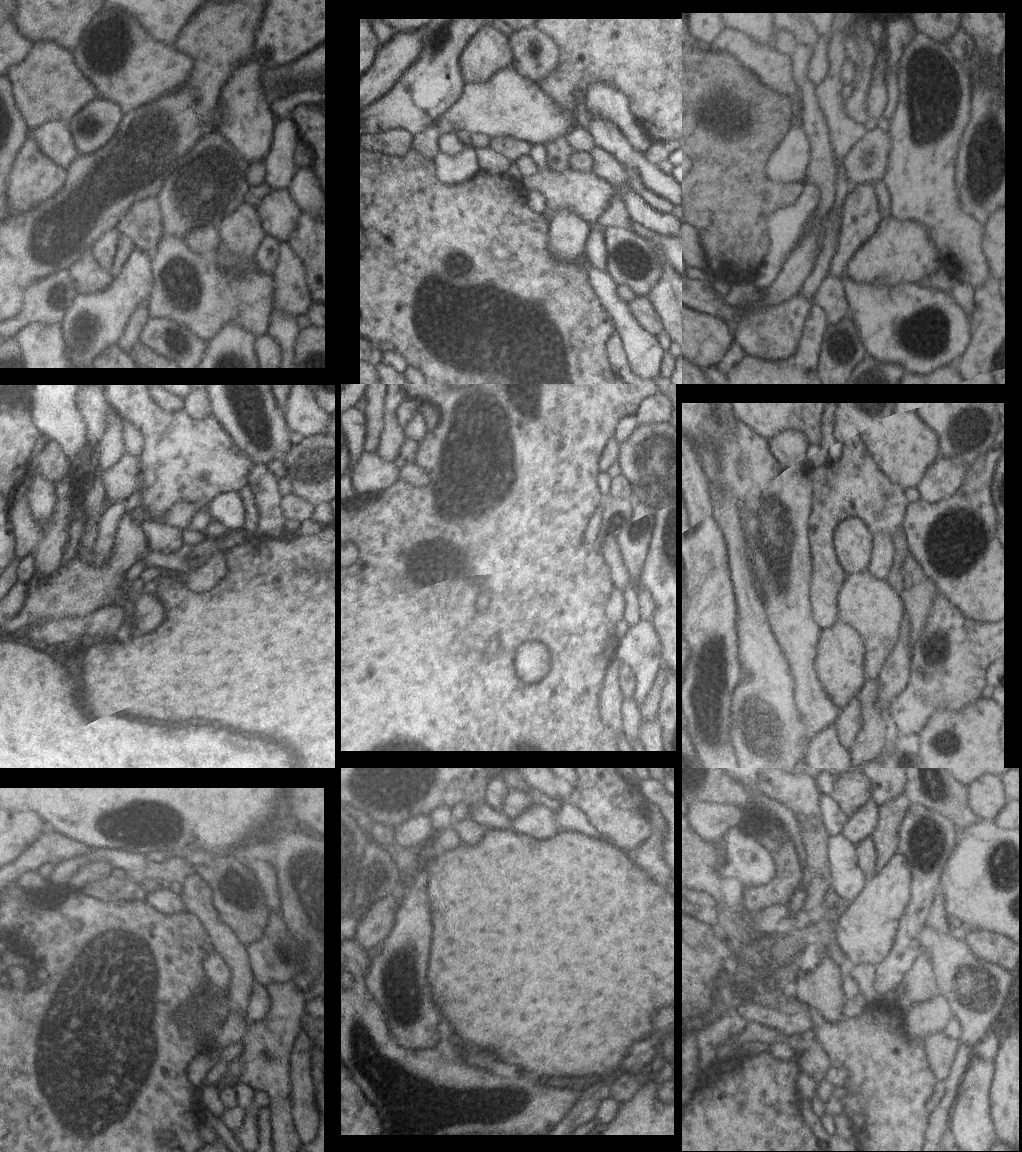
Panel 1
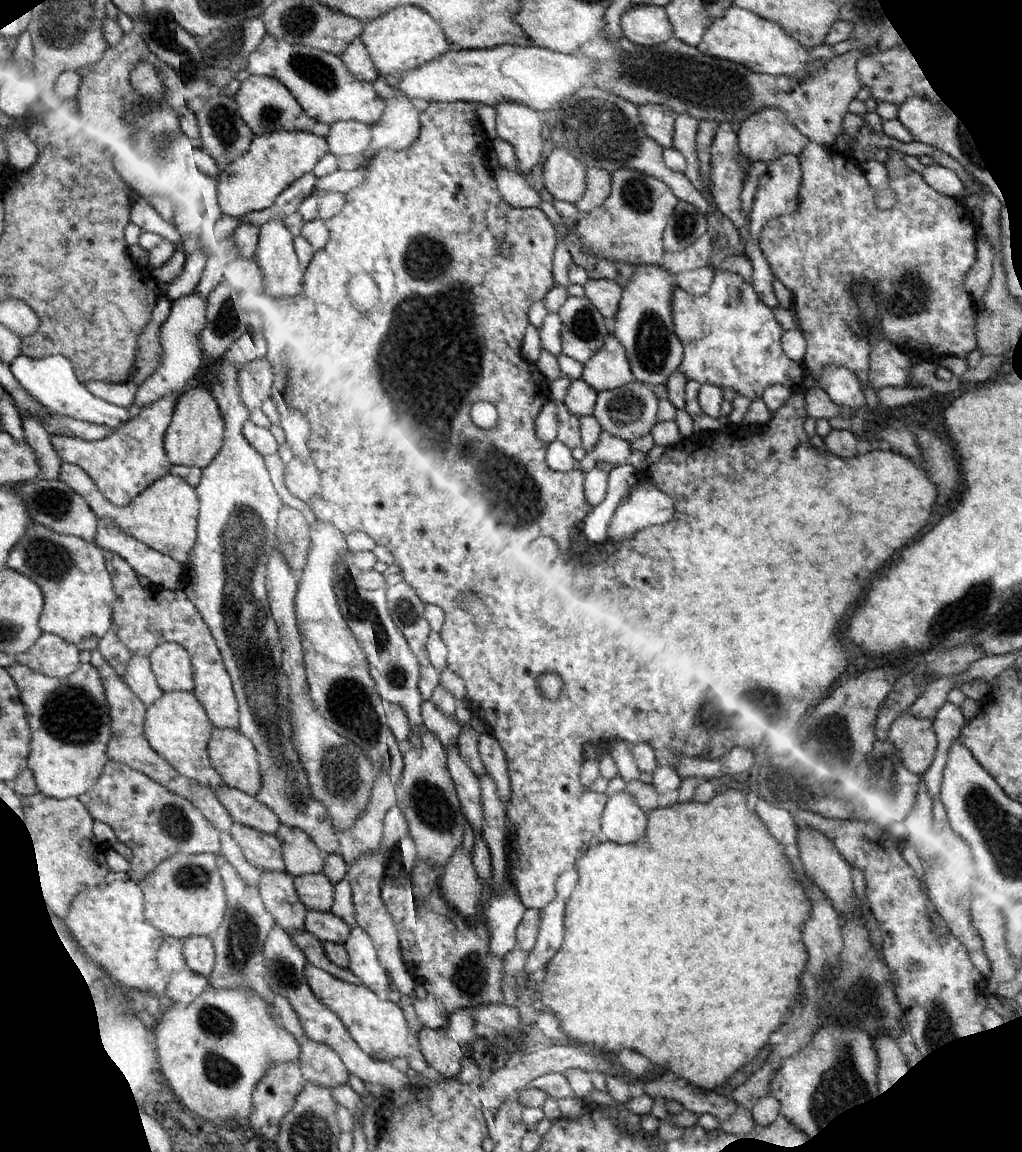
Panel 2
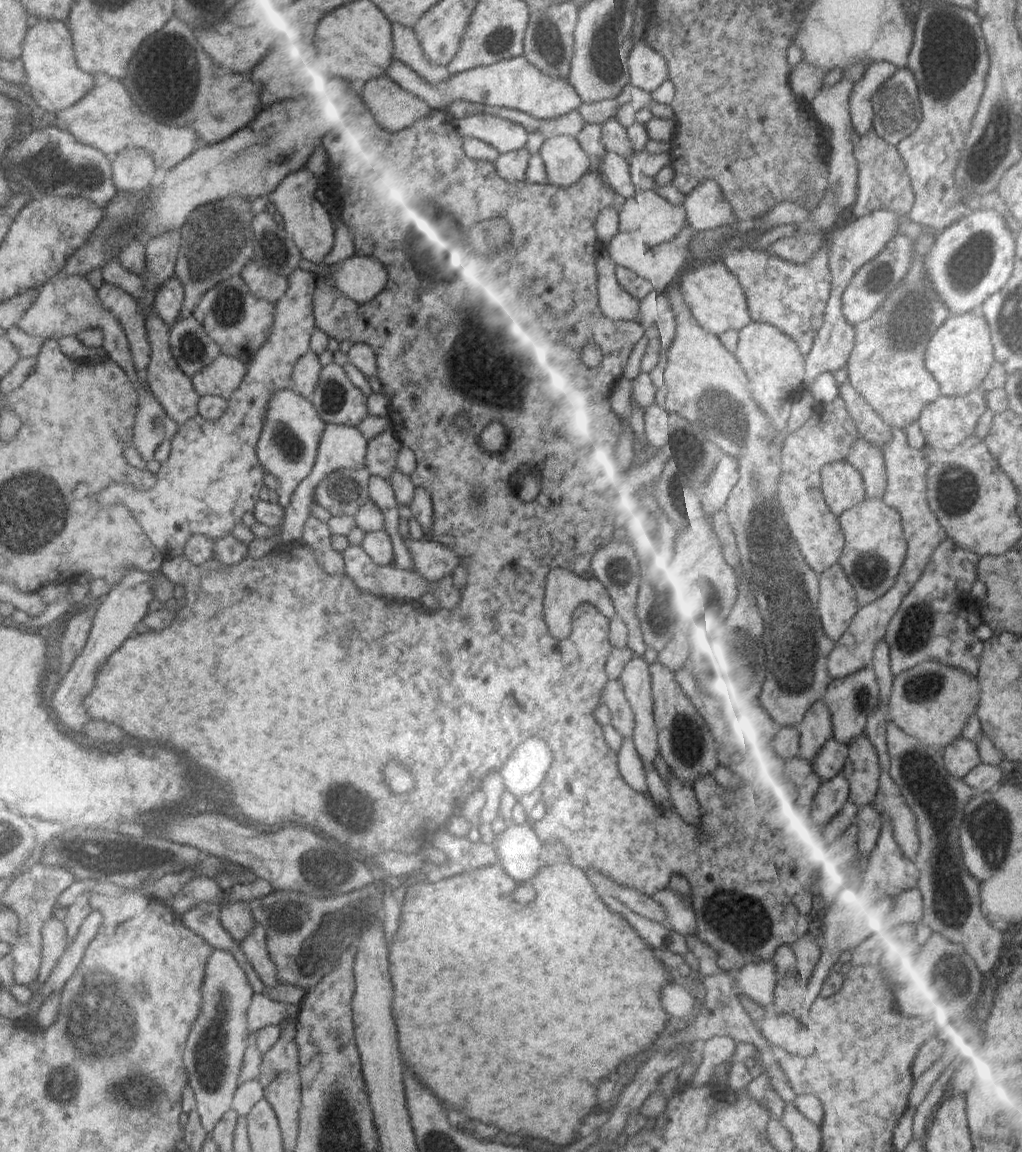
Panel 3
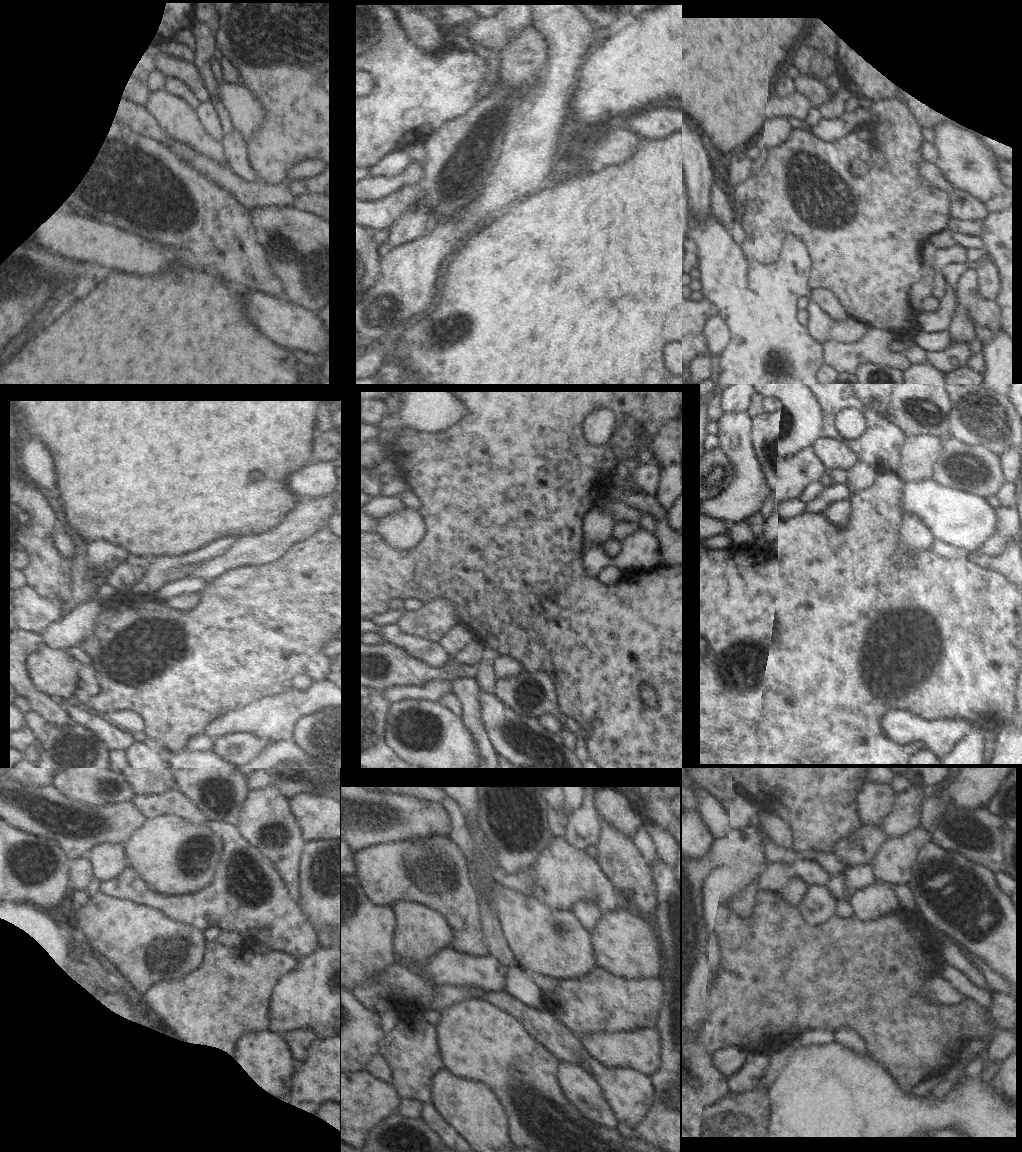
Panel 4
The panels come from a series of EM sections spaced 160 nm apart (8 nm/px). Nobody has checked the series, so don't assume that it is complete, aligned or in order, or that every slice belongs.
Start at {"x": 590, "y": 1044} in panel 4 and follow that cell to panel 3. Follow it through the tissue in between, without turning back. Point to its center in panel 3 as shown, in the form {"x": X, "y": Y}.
{"x": 797, "y": 249}

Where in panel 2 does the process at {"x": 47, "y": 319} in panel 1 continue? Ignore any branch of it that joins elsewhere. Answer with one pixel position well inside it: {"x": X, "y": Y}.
{"x": 766, "y": 136}

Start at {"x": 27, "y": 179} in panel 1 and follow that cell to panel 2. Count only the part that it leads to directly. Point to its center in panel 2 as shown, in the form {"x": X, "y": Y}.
{"x": 737, "y": 36}

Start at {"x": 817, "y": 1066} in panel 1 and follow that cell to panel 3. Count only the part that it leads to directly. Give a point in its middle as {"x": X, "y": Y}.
{"x": 722, "y": 1015}

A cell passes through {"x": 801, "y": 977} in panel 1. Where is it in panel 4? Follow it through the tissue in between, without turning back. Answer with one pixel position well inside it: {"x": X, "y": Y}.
{"x": 52, "y": 670}

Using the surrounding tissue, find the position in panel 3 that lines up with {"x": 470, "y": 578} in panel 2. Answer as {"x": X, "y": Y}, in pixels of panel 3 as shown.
{"x": 548, "y": 580}

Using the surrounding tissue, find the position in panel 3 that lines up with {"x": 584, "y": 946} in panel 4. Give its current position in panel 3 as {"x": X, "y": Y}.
{"x": 749, "y": 338}

